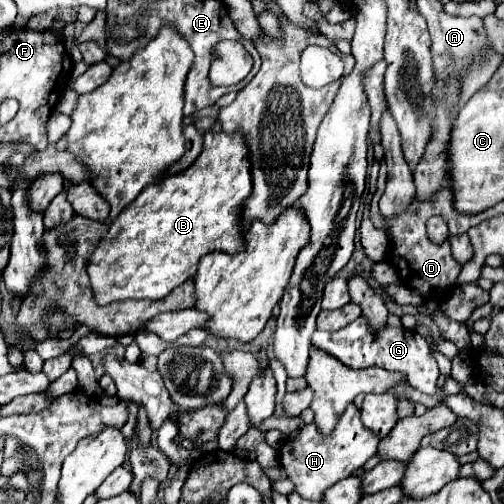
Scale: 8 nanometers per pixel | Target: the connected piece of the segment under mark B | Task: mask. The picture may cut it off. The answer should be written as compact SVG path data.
M207 131L203 135L203 151L189 169L145 187L139 199L117 219L109 221L107 235L101 237L99 247L87 261L95 303L163 299L195 275L203 255L211 251L241 251L241 207L249 193L251 169L243 135Z

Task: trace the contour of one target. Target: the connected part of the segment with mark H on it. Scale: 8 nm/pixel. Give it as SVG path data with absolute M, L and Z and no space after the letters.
M351 403L341 419L337 421L335 431L331 431L329 435L321 435L315 423L305 425L295 437L289 437L285 441L281 441L279 447L279 463L285 469L289 481L293 481L295 491L311 501L321 501L323 497L323 489L331 487L333 483L353 475L357 469L363 467L363 463L367 459L371 459L373 455L377 455L377 445L379 445L379 437L373 435L369 429L365 429L361 425L359 419L359 409Z

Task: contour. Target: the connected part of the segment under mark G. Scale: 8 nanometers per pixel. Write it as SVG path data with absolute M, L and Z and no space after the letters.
M359 317L351 325L339 329L339 331L333 331L333 333L315 331L313 333L313 345L327 351L333 357L337 357L349 369L365 369L365 367L377 365L377 367L383 367L387 371L401 371L407 375L409 385L413 389L419 389L421 393L429 393L429 395L441 395L443 393L443 389L437 387L440 373L433 355L429 353L429 343L417 331L385 327L381 335L373 335L367 321L363 317Z

